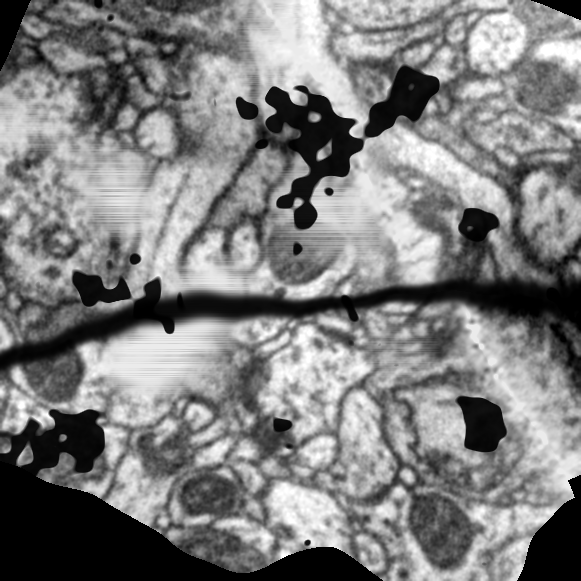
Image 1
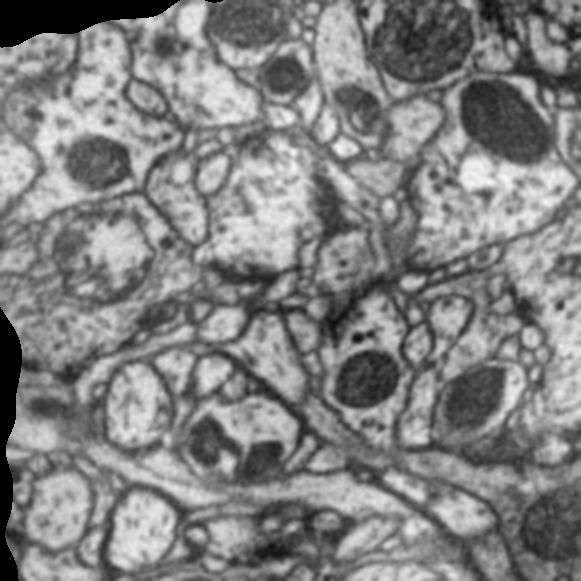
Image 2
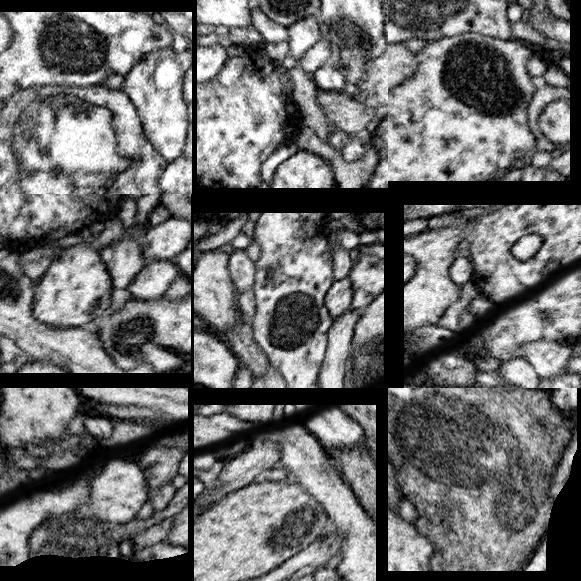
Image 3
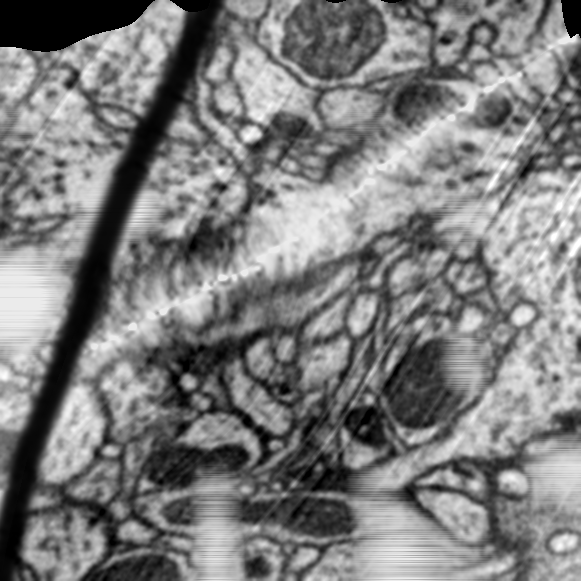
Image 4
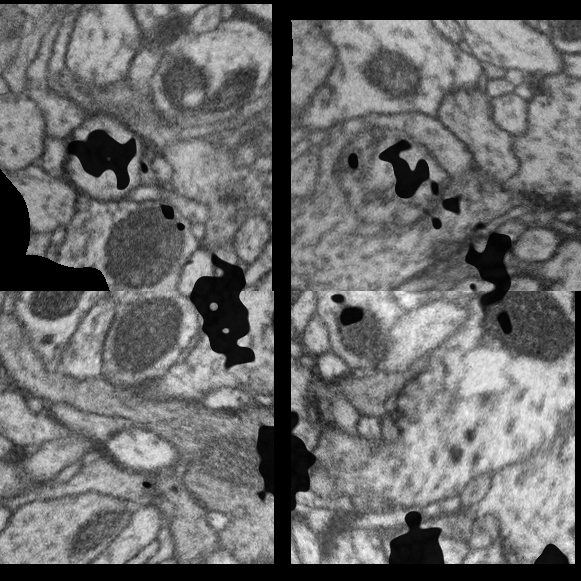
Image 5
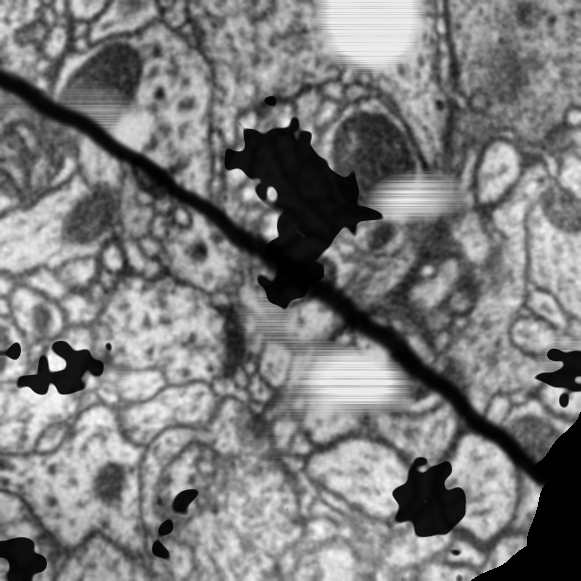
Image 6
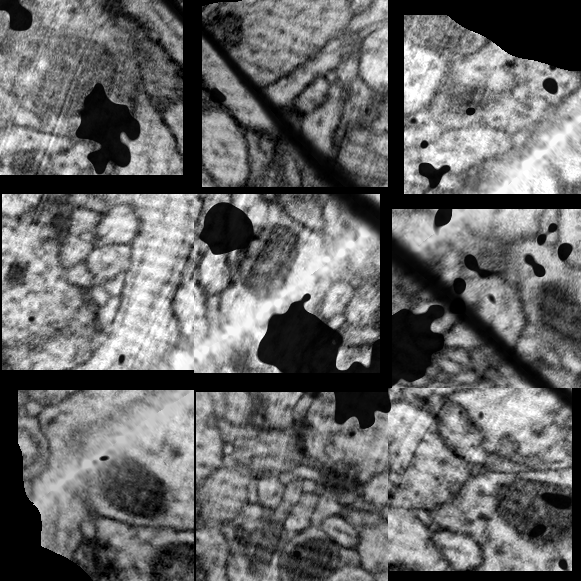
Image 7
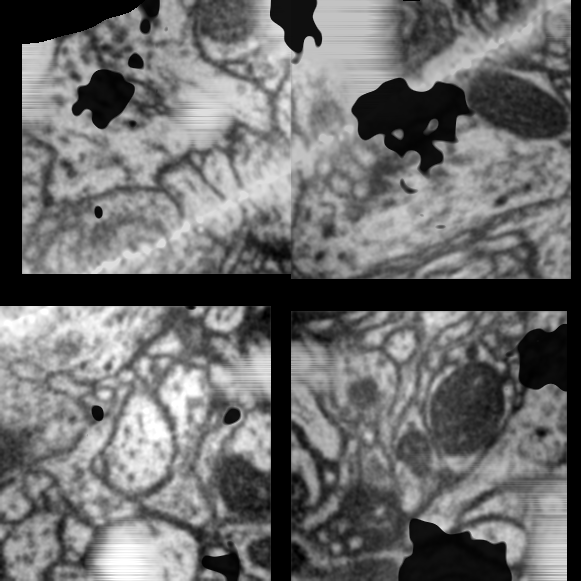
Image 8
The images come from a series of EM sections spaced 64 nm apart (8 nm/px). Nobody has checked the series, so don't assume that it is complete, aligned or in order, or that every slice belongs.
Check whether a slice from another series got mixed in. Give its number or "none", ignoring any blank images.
none

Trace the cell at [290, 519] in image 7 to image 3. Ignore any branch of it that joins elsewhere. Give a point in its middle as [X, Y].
[305, 34]

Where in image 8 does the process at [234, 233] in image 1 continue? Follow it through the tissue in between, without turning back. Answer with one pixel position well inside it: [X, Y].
[402, 345]

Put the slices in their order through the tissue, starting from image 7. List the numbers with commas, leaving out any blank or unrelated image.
7, 1, 3, 2, 5, 6, 8, 4

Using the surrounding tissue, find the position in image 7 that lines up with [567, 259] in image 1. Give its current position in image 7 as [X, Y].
[540, 213]

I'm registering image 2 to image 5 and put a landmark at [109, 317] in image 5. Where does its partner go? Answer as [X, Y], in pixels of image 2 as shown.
[428, 394]

